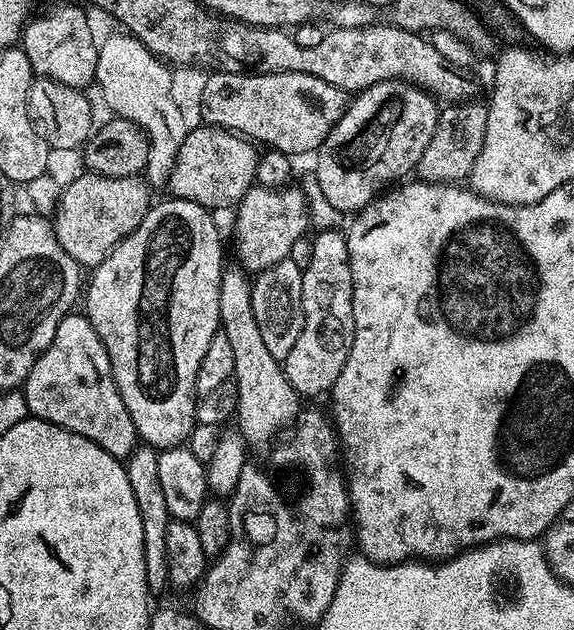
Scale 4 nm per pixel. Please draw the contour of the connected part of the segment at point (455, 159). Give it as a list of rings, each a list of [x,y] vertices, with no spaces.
[[[475,98],[468,99],[466,102],[448,103],[440,111],[433,142],[429,142],[425,154],[421,154],[421,162],[417,169],[418,179],[428,184],[466,181],[477,162],[477,156],[482,152],[486,125],[486,103],[478,104]]]

